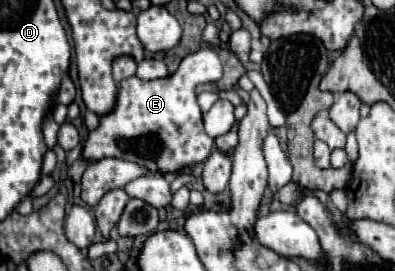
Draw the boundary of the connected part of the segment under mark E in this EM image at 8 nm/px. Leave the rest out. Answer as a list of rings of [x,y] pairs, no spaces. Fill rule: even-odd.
[[[201,48],[181,60],[175,74],[165,78],[143,82],[137,76],[119,82],[117,102],[109,114],[99,116],[99,126],[89,132],[83,144],[83,160],[96,161],[102,158],[119,158],[135,162],[149,170],[149,174],[177,174],[183,168],[193,168],[207,160],[214,139],[203,130],[203,115],[195,88],[203,82],[215,82],[221,78],[223,66],[213,48]],[[139,142],[160,142],[160,146],[129,146]]]

